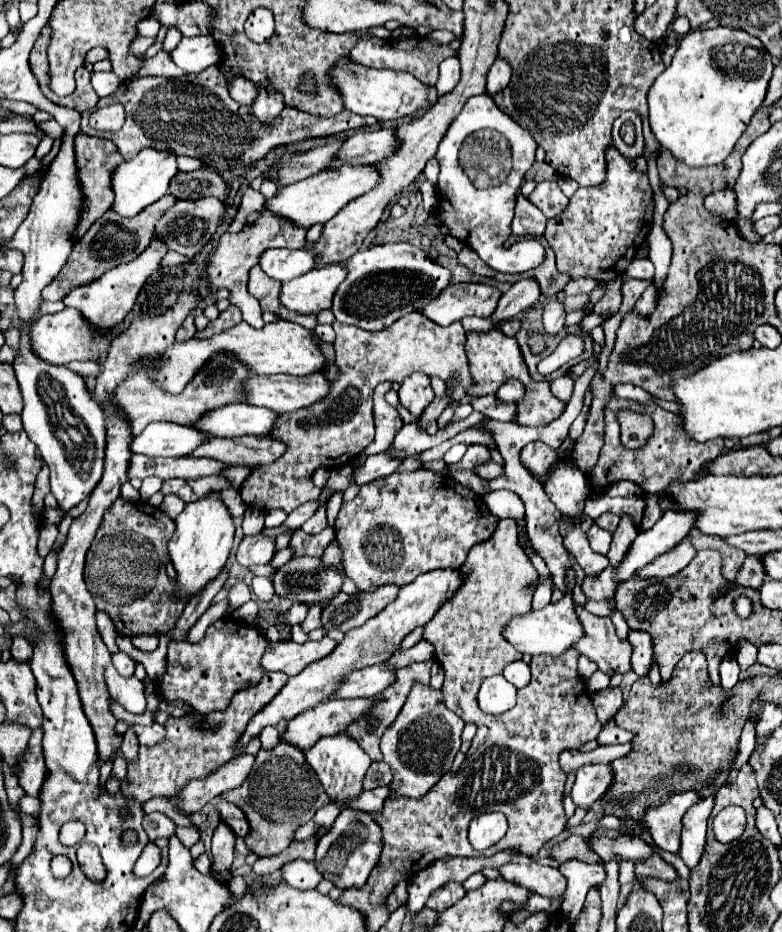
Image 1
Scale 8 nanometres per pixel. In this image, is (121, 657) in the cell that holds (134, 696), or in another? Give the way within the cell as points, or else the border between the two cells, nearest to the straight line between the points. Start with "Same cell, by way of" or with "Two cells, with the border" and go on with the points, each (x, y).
Two cells, with the border (112, 662), (114, 668), (116, 668), (116, 670), (122, 676), (128, 677), (135, 675)

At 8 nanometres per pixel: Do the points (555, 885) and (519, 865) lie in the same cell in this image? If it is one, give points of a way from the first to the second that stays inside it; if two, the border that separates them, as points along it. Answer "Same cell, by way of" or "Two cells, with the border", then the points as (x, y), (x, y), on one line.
Same cell, by way of (536, 880)

